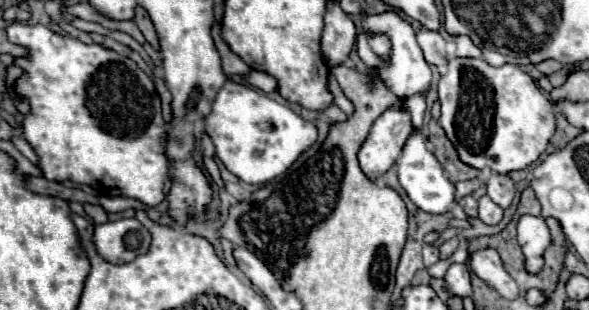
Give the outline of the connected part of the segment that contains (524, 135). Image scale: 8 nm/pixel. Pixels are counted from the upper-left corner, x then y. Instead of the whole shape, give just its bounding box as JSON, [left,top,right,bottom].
[438,58,556,174]

